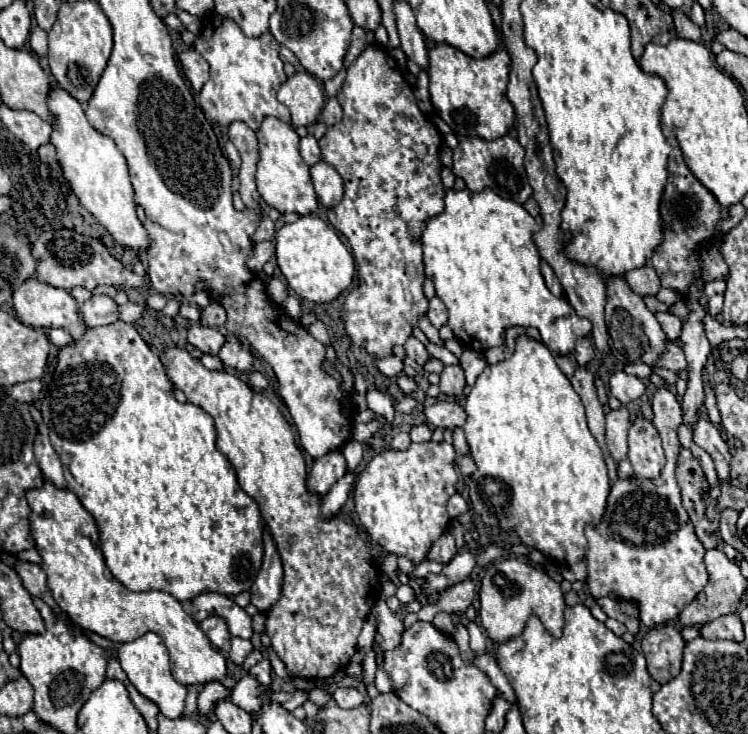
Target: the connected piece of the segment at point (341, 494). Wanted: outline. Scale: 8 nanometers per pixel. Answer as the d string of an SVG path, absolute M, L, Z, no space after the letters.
M346 472L332 488L330 492L324 496L324 502L322 502L322 516L334 516L340 506L346 502L348 498L348 492L352 490L352 484L354 484L354 472Z

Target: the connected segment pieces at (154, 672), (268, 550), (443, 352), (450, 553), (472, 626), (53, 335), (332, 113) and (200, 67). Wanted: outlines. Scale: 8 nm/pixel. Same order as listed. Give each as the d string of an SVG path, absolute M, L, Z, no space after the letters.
M148 632L148 634L144 634L144 636L140 636L140 638L132 640L132 642L120 644L120 648L118 648L118 660L120 660L120 666L126 672L128 680L134 684L134 688L142 696L146 696L152 702L156 702L158 708L160 708L160 712L166 718L180 718L182 716L184 702L186 702L186 688L172 678L168 650L162 644L162 638L158 634Z
M264 532L264 562L256 576L256 582L250 588L252 604L260 612L268 612L282 594L280 586L282 586L282 562L270 534Z
M426 342L426 350L428 350L428 354L432 356L432 358L438 358L442 364L456 364L458 362L458 358L452 354L452 352L448 352L444 346L438 346L438 344L434 344L434 342Z
M444 532L444 534L432 544L432 548L430 548L430 552L428 552L428 560L446 564L446 562L450 562L450 560L456 556L456 552L458 552L458 550L456 550L456 544L454 544L452 534L450 534L450 532Z
M456 612L456 614L458 614L458 618L460 618L460 622L462 622L462 624L468 628L468 632L470 632L470 648L472 648L474 652L486 652L486 650L488 650L488 648L486 648L486 638L484 638L482 630L476 626L476 622L470 622L464 612Z
M52 328L52 330L48 332L48 338L50 338L50 342L52 342L54 346L58 346L58 348L64 348L64 346L68 346L68 344L72 342L70 332L66 332L66 330L62 330L62 328Z
M328 98L328 102L322 108L322 122L330 128L338 120L342 120L342 108L340 108L340 104L338 104L336 98Z
M186 50L180 56L180 64L182 64L182 72L188 78L188 82L192 84L194 92L200 92L202 84L208 80L208 64L206 60L202 60L202 56L198 56L196 50Z

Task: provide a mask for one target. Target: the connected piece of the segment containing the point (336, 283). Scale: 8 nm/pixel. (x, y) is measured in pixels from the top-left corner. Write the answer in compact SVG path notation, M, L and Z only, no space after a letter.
M300 216L276 232L276 260L288 286L304 300L326 304L350 288L356 274L354 258L338 238L336 230L318 216Z

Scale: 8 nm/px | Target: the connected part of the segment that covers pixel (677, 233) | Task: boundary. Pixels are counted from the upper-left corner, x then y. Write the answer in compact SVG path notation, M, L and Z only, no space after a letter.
M662 124L662 132L668 144L672 146L670 160L668 160L668 184L666 184L662 208L660 208L662 222L664 222L664 242L654 250L650 264L658 272L662 286L672 288L682 296L682 292L686 292L686 284L690 284L690 272L694 272L694 264L706 264L706 276L710 276L710 280L728 276L726 262L722 260L718 250L720 242L712 242L712 246L706 248L702 256L696 252L698 244L706 244L712 240L716 220L726 216L726 210L716 202L716 198L706 188L702 188L702 184L694 178L694 174L684 164L674 132L666 124Z

